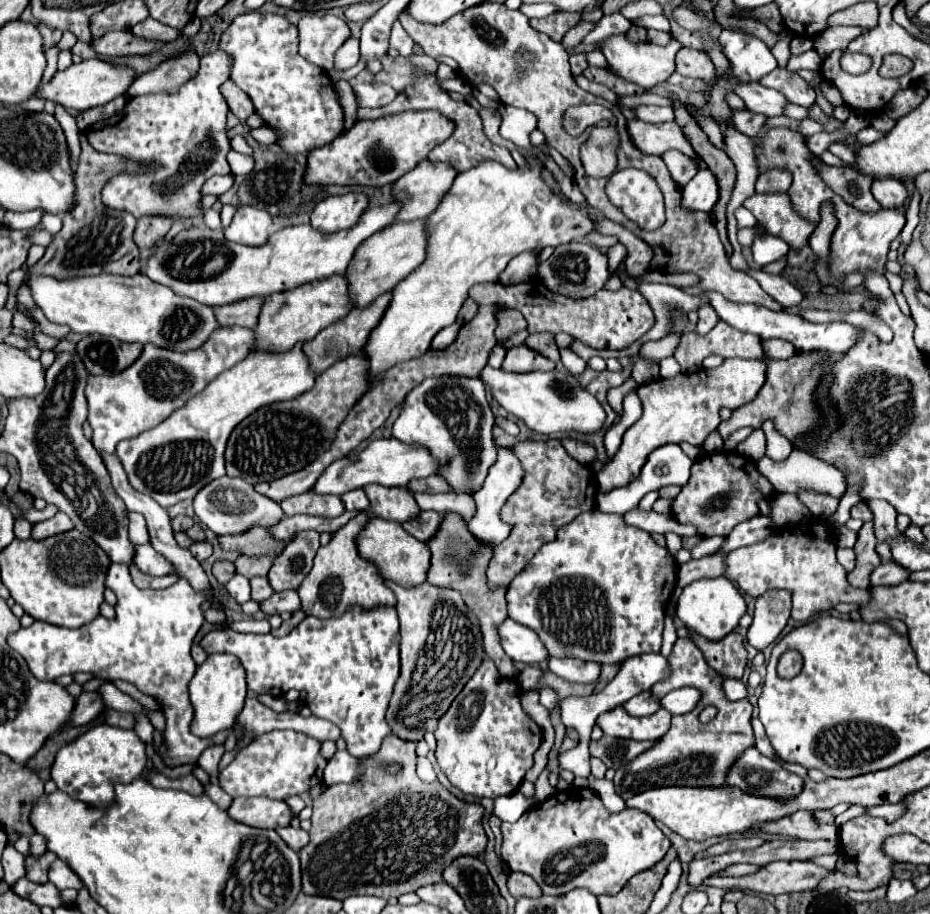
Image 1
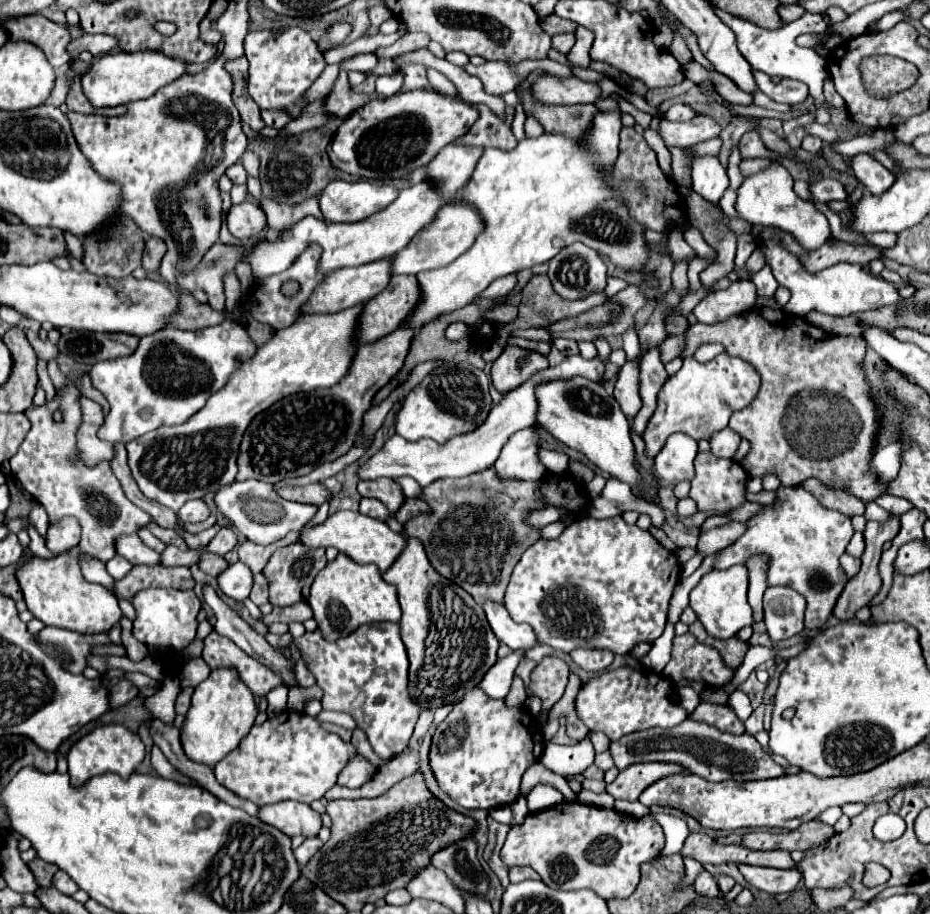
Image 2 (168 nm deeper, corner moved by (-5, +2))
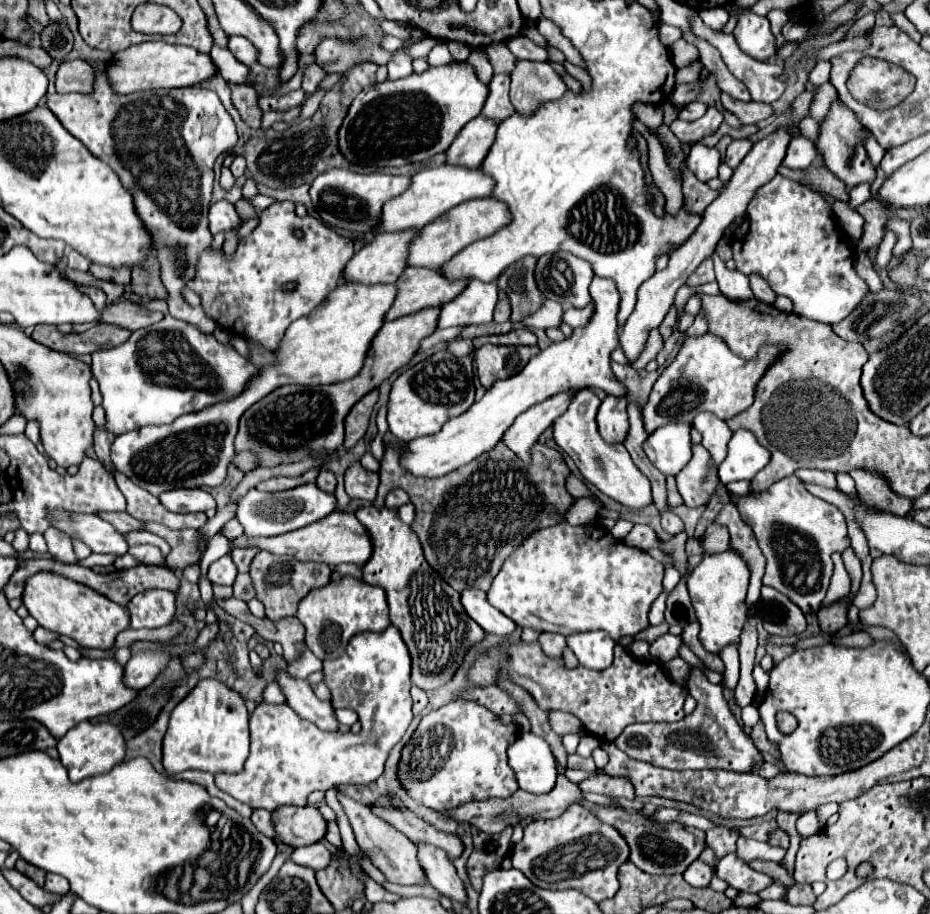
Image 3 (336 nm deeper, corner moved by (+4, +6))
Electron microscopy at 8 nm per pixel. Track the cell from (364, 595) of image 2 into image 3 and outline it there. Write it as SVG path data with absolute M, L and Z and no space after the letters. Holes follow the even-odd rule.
M344 576L340 584L326 584L324 588L312 590L298 608L298 620L304 624L306 628L306 646L310 648L310 652L320 658L320 660L334 660L338 656L344 654L346 644L350 642L352 636L360 634L360 632L382 632L390 626L390 618L388 618L388 604L386 604L386 596L382 592L380 586L370 586L364 582L354 580L352 576Z

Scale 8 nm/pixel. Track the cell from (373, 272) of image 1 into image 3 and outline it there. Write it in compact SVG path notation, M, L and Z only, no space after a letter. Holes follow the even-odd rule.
M496 198L466 200L466 202L450 208L450 212L438 216L438 220L426 224L426 228L422 228L420 236L410 246L408 264L424 266L424 268L440 268L444 262L448 262L452 256L456 256L462 248L466 248L468 244L472 244L480 238L492 236L494 232L498 232L500 228L510 224L510 220L512 220L510 208L502 200L496 200Z

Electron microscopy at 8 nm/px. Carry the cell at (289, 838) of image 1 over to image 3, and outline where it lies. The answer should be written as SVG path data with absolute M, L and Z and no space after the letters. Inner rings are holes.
M322 842L294 848L294 852L292 852L292 862L308 866L312 870L326 868L326 864L330 864L330 860L332 860L332 852Z

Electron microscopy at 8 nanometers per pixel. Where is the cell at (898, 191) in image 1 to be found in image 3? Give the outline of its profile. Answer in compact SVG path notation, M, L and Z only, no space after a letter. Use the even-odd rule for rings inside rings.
M836 98L830 104L828 114L820 122L818 138L816 138L814 144L816 144L816 150L818 150L824 166L830 172L834 172L848 188L852 188L856 184L862 184L862 182L874 182L874 178L876 178L876 170L870 164L870 158L868 158L866 148L864 148L864 136L866 136L866 128L858 120L856 112L846 108L842 104L842 100Z

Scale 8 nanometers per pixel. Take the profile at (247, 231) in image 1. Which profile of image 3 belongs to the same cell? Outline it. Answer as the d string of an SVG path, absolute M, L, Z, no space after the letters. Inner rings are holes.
M220 200L210 206L208 210L208 228L212 234L216 232L228 232L234 226L238 226L238 212L234 210L234 204L228 200Z

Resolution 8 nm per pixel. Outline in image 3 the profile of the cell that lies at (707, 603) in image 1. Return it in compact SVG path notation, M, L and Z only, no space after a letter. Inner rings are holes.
M726 550L722 554L704 554L702 562L696 568L692 568L686 586L690 592L692 606L696 610L696 618L702 626L700 642L708 652L720 654L722 648L740 642L740 634L748 620L746 606L748 580L750 580L748 564L740 558L740 552L734 550Z

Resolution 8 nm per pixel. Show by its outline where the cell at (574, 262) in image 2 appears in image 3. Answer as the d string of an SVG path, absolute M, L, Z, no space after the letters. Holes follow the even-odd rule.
M570 252L544 254L538 258L536 284L544 298L584 308L590 302L588 286L594 278L590 264Z

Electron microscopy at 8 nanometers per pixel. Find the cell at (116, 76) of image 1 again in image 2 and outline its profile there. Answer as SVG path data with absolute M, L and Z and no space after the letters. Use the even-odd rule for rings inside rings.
M117 52L117 54L103 54L97 62L89 66L89 70L81 76L83 94L91 102L93 108L107 108L129 104L133 100L153 96L161 86L173 82L175 78L185 74L185 62L173 60L163 56L161 52Z

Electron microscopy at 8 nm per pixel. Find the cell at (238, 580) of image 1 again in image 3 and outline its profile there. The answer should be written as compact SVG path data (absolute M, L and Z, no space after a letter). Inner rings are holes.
M226 554L226 556L222 556L220 560L212 562L210 568L208 568L208 578L210 578L212 582L224 584L224 586L232 586L236 574L238 574L238 570L236 570L230 554Z

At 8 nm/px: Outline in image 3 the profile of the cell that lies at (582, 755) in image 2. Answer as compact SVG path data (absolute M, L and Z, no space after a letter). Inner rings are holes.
M586 734L586 736L582 736L582 738L580 738L580 744L578 744L576 754L580 754L580 756L588 758L588 756L592 756L592 752L594 752L596 748L600 748L600 744L602 744L602 742L600 742L596 736Z

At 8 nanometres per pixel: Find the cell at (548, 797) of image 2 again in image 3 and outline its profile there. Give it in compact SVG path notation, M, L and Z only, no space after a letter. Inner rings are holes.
M532 732L520 734L514 744L510 744L508 764L520 788L530 794L546 794L556 784L556 758L548 742Z

